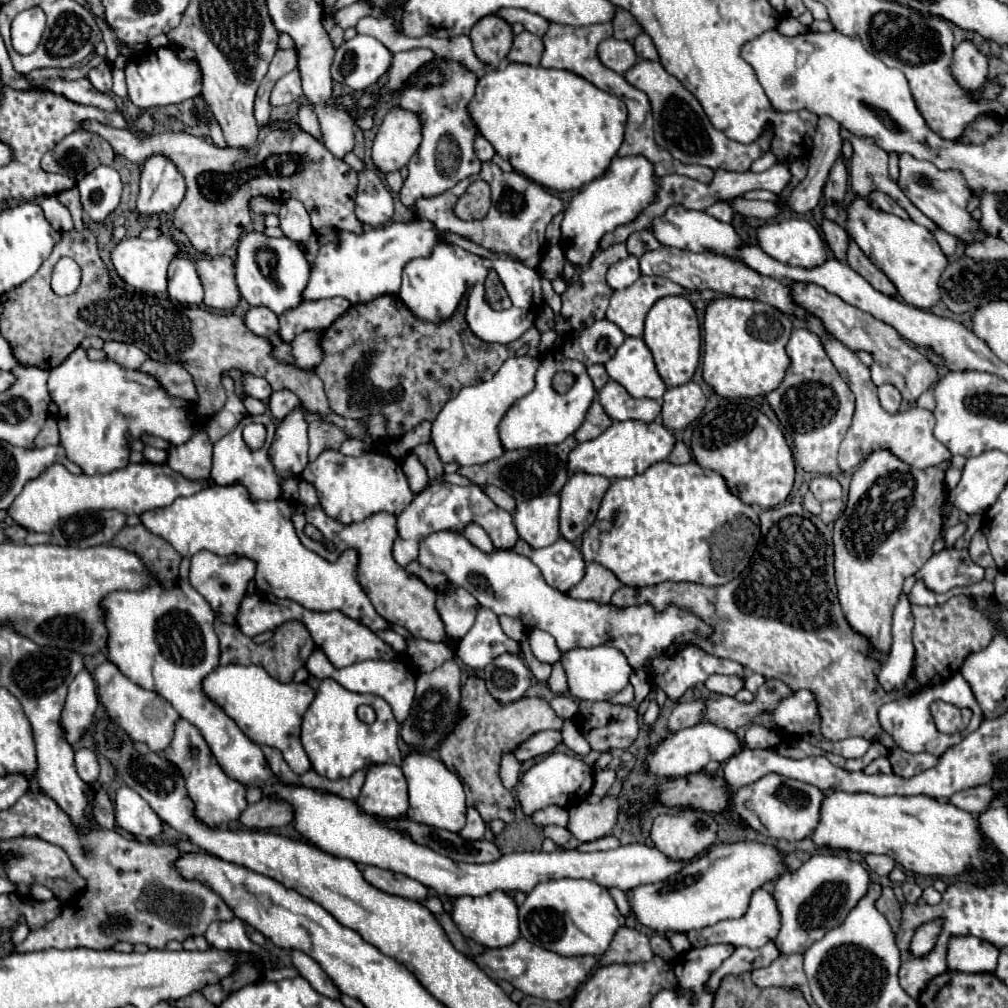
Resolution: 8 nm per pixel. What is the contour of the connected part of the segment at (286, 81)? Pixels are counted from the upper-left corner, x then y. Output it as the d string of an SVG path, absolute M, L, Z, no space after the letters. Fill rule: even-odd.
M293 69L291 73L287 73L285 77L281 77L273 91L271 91L271 105L279 107L279 105L289 105L293 101L297 101L303 95L301 91L301 79L299 79L299 71Z

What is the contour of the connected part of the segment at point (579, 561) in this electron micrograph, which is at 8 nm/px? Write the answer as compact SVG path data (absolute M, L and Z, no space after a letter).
M559 537L553 545L543 549L533 549L523 539L519 539L511 551L529 557L541 569L543 579L563 593L577 585L585 575L583 555L573 543L569 543L563 537Z

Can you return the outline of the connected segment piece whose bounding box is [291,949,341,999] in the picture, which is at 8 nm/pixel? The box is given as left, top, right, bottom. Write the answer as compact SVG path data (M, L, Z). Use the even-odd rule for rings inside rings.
M297 949L291 953L291 957L293 957L293 965L299 969L301 977L305 977L317 993L331 997L331 999L339 999L341 993L337 991L337 987L331 983L331 979L325 975L325 971L319 967L319 963L315 959L311 959L307 953L297 951Z

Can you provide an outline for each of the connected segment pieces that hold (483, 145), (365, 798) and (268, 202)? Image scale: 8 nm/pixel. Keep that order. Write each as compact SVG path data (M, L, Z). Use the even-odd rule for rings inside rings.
M477 135L475 137L475 153L477 153L477 157L481 161L489 161L495 155L495 149L493 149L493 145L483 135Z
M373 765L367 771L365 785L357 797L357 805L383 819L395 819L407 813L407 781L397 765Z
M253 197L249 201L249 209L255 211L255 213L261 213L261 215L269 215L269 213L275 213L277 215L279 205L281 205L279 201L269 199L269 197Z

